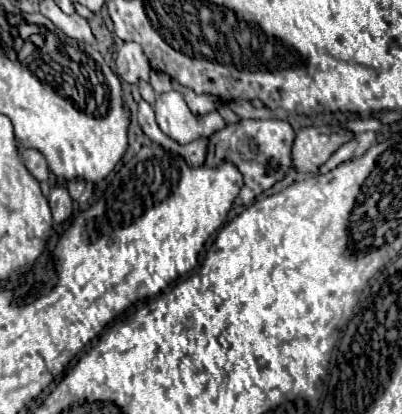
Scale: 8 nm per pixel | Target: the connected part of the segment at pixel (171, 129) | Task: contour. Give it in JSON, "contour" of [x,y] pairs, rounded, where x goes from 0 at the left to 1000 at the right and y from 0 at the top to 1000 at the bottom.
{"contour":[[[415,220],[391,234],[386,278],[396,312],[450,350],[465,350],[500,331],[525,331],[535,316],[560,307],[560,292],[540,268],[525,273],[525,287],[480,278],[455,229],[440,220]]]}

